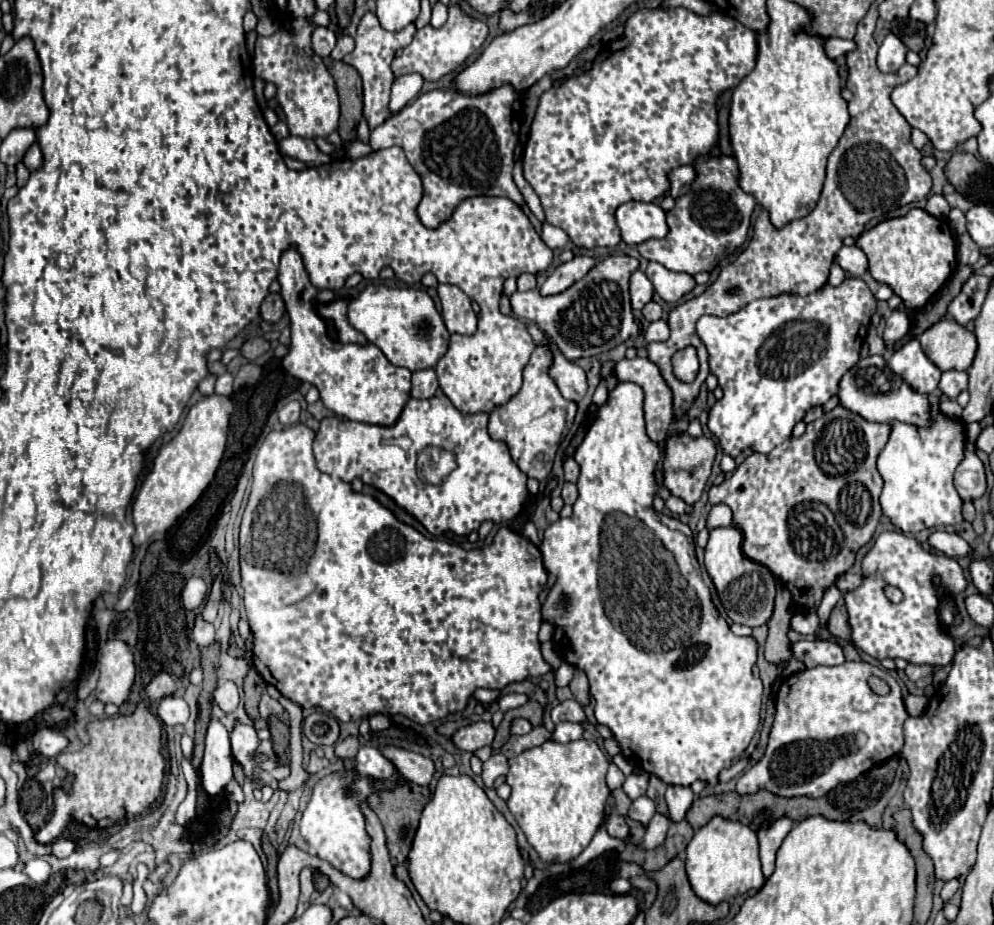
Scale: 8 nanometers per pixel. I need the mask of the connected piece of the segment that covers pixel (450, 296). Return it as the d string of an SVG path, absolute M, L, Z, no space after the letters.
M439 285L439 299L449 333L473 335L477 329L477 315L471 309L471 299L455 285Z

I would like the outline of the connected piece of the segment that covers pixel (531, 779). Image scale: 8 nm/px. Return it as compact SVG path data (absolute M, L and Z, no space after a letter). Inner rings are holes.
M584 738L565 745L549 739L541 747L523 751L521 755L509 759L507 783L511 785L511 797L507 799L507 807L513 813L519 827L523 829L529 845L537 851L543 863L547 865L569 863L591 843L599 823L603 821L605 799L609 795L605 785L607 767L609 761L607 755L601 751L601 747L595 741L585 741Z

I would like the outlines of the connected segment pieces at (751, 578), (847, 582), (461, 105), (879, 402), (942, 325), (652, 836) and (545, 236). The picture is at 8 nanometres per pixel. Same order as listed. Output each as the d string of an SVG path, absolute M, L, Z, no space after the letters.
M733 525L711 529L709 543L705 547L705 569L715 583L717 595L721 599L721 605L723 605L727 617L733 623L741 623L747 627L761 627L773 615L777 583L775 583L775 575L767 567L763 567L743 555L741 541L743 541L743 535Z
M843 573L843 575L839 575L837 579L835 579L835 587L839 589L839 591L843 591L843 593L847 593L847 591L853 591L855 587L859 587L859 583L861 583L861 575L855 575L855 573Z
M501 85L483 95L433 89L403 109L409 109L409 119L405 113L397 113L383 125L391 125L391 145L403 147L409 163L425 183L417 215L427 229L445 223L455 207L469 197L497 195L523 205L523 197L513 181L513 153L519 141L523 105L521 93L513 85Z
M865 357L853 367L841 383L839 389L841 405L847 407L853 413L859 413L867 421L875 423L891 423L891 421L903 421L917 427L929 427L931 425L931 403L925 395L919 395L917 391L911 391L903 379L899 379L891 369L887 367L883 357Z
M953 319L939 321L931 329L927 329L919 337L919 341L929 361L941 371L967 371L977 351L975 335Z
M657 813L657 815L651 819L651 823L645 827L645 835L643 835L641 843L639 843L639 849L649 851L649 849L659 847L659 845L665 841L667 827L669 827L669 821L667 821L663 815Z
M543 221L541 239L543 239L543 241L545 241L545 245L547 245L547 247L551 247L551 249L563 249L563 247L565 247L565 243L569 241L569 237L567 237L567 233L565 233L563 229L553 227L553 225L551 225L551 223L547 223L547 221Z

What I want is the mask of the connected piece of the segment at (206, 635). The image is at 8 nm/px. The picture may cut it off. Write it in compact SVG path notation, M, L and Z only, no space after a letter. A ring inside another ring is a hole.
M197 617L197 623L195 623L195 629L193 629L193 641L199 645L199 649L207 647L213 643L213 637L215 637L215 629L211 623L203 621L201 617Z

